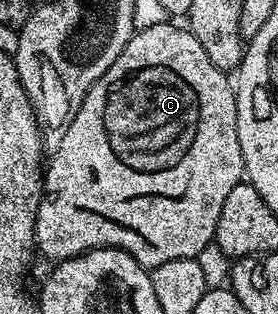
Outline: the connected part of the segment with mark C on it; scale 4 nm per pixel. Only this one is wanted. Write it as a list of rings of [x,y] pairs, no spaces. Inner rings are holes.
[[[168,20],[163,23],[154,24],[152,27],[136,29],[130,40],[125,44],[125,48],[121,52],[121,56],[117,56],[117,60],[113,60],[113,64],[106,72],[91,85],[89,92],[83,97],[83,103],[79,106],[77,116],[73,116],[73,124],[69,124],[69,128],[65,132],[65,136],[61,136],[61,144],[54,147],[52,156],[45,166],[43,176],[43,198],[39,202],[37,208],[37,216],[35,217],[35,245],[40,255],[44,254],[47,258],[52,258],[52,263],[58,264],[66,261],[67,258],[76,258],[79,254],[86,253],[87,250],[101,250],[106,246],[112,246],[118,250],[128,250],[133,256],[133,260],[140,262],[142,266],[154,268],[161,264],[166,264],[168,260],[181,260],[182,258],[197,258],[206,245],[214,243],[215,229],[217,228],[217,220],[221,220],[221,208],[225,205],[225,199],[229,196],[229,192],[233,192],[233,188],[237,188],[239,182],[244,181],[245,171],[243,168],[243,157],[241,156],[241,140],[237,140],[237,104],[235,103],[235,87],[232,79],[221,69],[217,68],[217,64],[213,64],[213,60],[209,60],[209,55],[205,53],[205,48],[201,48],[197,36],[191,34],[190,29],[174,26],[174,21]]]

